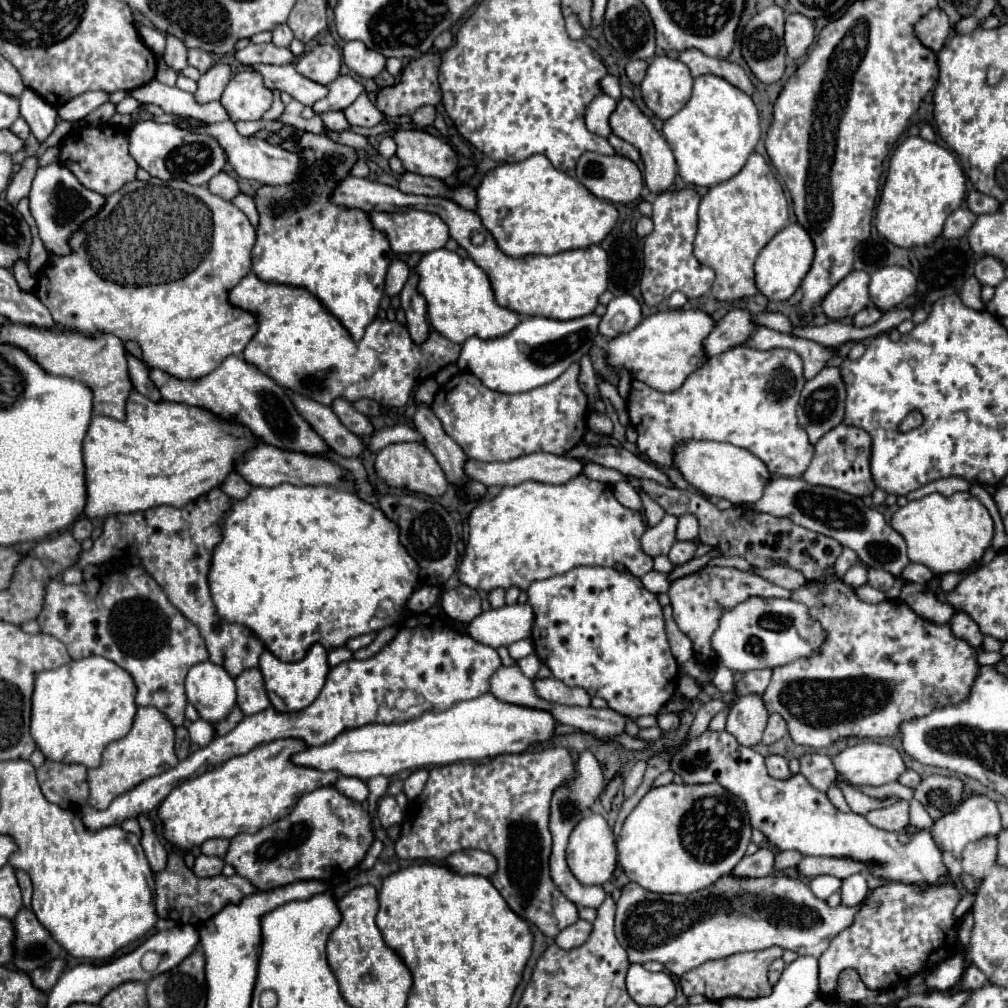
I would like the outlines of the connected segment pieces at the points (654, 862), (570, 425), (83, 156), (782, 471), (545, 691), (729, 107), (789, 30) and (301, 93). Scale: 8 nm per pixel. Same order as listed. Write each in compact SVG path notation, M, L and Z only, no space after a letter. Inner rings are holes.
M668 783L662 787L652 787L640 803L626 817L618 847L618 863L630 881L652 893L694 893L712 885L722 875L732 873L736 863L746 855L746 847L752 837L752 825L746 805L740 797L726 791L720 783L688 785L688 783Z
M572 363L558 379L554 379L548 385L536 387L528 393L516 393L516 395L506 395L492 391L484 387L472 373L460 371L454 375L446 385L440 387L436 393L436 399L432 403L434 415L442 421L444 431L462 447L462 451L476 461L512 461L516 457L544 451L544 453L554 453L554 455L564 455L572 447L576 447L584 435L588 433L588 397L578 385L578 375L580 375L580 365Z
M86 125L86 127L74 129L60 143L58 159L64 167L68 167L78 177L78 181L84 187L108 197L114 191L122 189L126 183L136 179L138 163L132 159L128 147L130 147L130 139L128 139L126 131L112 127L112 125L96 125L96 127Z
M736 345L716 357L710 357L700 369L696 369L682 389L672 393L660 393L646 383L632 379L628 397L630 425L638 433L638 451L660 467L674 467L674 449L680 441L732 441L732 445L748 449L760 457L772 475L802 477L814 457L814 445L808 433L800 427L796 407L800 403L800 391L806 379L802 373L802 359L790 349L760 351L748 345Z
M550 677L550 679L534 679L536 695L548 703L560 703L560 705L590 705L590 695L580 687L566 687L562 681Z
M718 75L694 79L690 101L662 129L678 163L680 177L696 187L714 187L734 177L760 139L760 117L750 95Z
M792 13L786 17L786 33L784 33L786 49L792 59L802 57L814 41L814 23L806 15Z
M256 65L256 71L262 73L266 87L270 89L280 89L290 93L296 101L304 105L312 105L318 99L324 99L328 89L316 81L304 79L294 65Z

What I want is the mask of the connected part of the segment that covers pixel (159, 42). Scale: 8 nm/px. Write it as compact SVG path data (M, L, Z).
M140 27L138 29L142 41L154 51L154 55L162 57L164 55L164 47L166 47L166 37L162 31L156 31L154 27Z

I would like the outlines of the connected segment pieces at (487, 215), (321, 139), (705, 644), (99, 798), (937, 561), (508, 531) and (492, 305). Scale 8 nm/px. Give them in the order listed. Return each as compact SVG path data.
M532 155L520 163L504 163L490 169L478 193L476 213L482 219L482 225L494 235L498 247L508 257L526 257L526 255L554 255L568 249L582 249L600 243L618 221L618 211L612 203L594 197L580 181L558 171L544 155Z
M302 133L296 139L284 139L278 147L296 153L300 157L300 175L296 181L288 185L262 185L256 195L256 209L260 215L258 223L258 239L252 249L252 271L258 279L268 283L284 283L294 287L304 287L314 293L322 305L342 321L342 325L350 331L354 341L360 341L368 323L376 317L380 299L384 295L384 279L388 265L394 259L390 249L390 241L386 233L378 231L370 215L360 209L334 205L330 201L336 187L350 175L354 163L358 161L356 149L342 145L328 137L328 133Z
M718 567L718 573L692 573L692 575L686 575L686 577L672 581L668 595L670 595L672 609L674 609L674 621L678 623L680 631L692 641L696 661L706 665L706 667L714 667L716 653L712 649L710 639L712 639L712 633L716 631L718 621L724 615L724 611L734 609L736 605L748 601L752 595L790 597L792 591L782 589L782 587L778 587L778 585L774 585L774 583L762 579L760 575L754 575L754 573L746 573L746 571L732 569L732 567Z
M138 707L130 733L124 739L110 743L102 753L100 767L88 771L90 785L88 803L94 809L106 809L118 795L134 789L144 779L160 775L176 765L178 757L174 753L174 725L156 707Z
M968 491L952 493L950 497L930 493L918 501L910 501L892 515L890 525L906 539L910 561L926 565L934 575L972 567L982 559L994 537L994 523L988 509Z
M584 475L570 479L564 485L548 485L540 481L524 481L514 487L502 487L502 491L490 499L480 501L470 513L470 537L466 545L466 553L458 567L460 583L492 591L496 587L508 589L516 585L526 591L532 581L548 579L552 575L562 575L578 565L624 565L636 577L652 571L654 559L646 555L640 547L640 537L646 531L646 523L640 511L632 511L618 503L612 495L612 487L600 481L592 481Z
M436 249L422 257L416 265L416 273L420 275L420 293L428 303L432 327L454 343L464 343L472 335L480 339L504 337L522 319L516 311L496 303L486 273L470 257L464 259L454 251Z

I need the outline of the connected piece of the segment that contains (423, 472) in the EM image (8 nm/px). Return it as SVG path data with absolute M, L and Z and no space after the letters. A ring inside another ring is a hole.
M392 443L378 453L374 467L376 473L392 487L404 487L430 497L440 497L446 493L446 475L434 455L422 443Z

